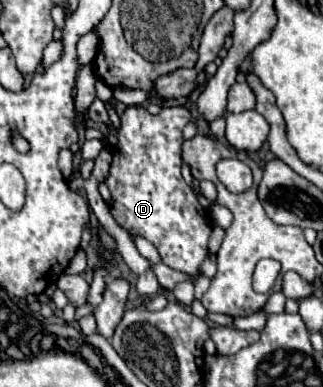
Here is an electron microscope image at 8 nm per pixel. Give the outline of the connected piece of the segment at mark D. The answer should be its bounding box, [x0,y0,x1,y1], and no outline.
[105,105,213,277]

